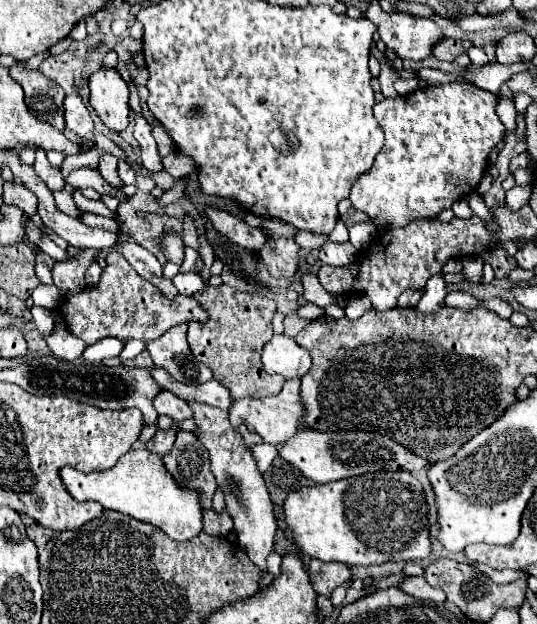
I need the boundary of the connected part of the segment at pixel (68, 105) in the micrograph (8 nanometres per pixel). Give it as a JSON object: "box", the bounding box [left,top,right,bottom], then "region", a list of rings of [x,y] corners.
{"box":[64,95,94,151],"region":[[[68,95],[64,99],[64,125],[66,129],[76,131],[84,139],[84,149],[90,151],[94,143],[94,125],[86,105],[82,103],[80,95]]]}

